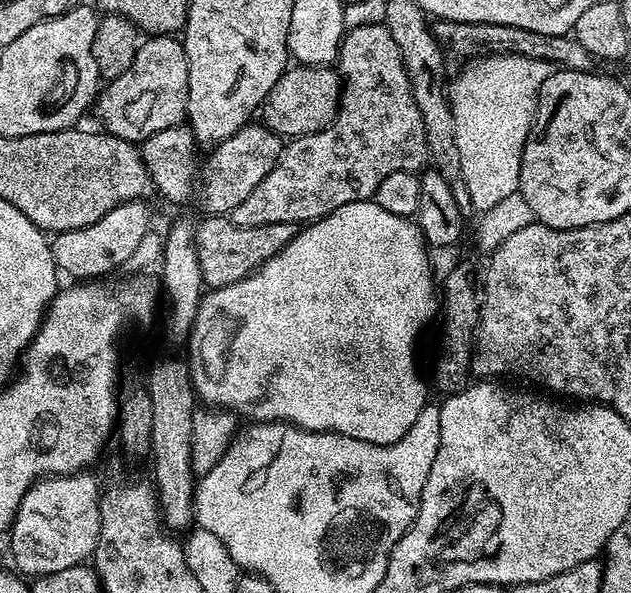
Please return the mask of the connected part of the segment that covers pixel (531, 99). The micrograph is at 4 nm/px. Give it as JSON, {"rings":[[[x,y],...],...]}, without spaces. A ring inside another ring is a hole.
{"rings":[[[504,54],[488,55],[468,62],[467,68],[460,73],[449,87],[449,100],[453,122],[456,125],[456,141],[461,157],[461,172],[472,198],[476,212],[493,209],[497,201],[516,194],[521,177],[521,157],[523,146],[535,124],[535,110],[539,104],[541,85],[551,76],[552,64],[533,57]]]}

